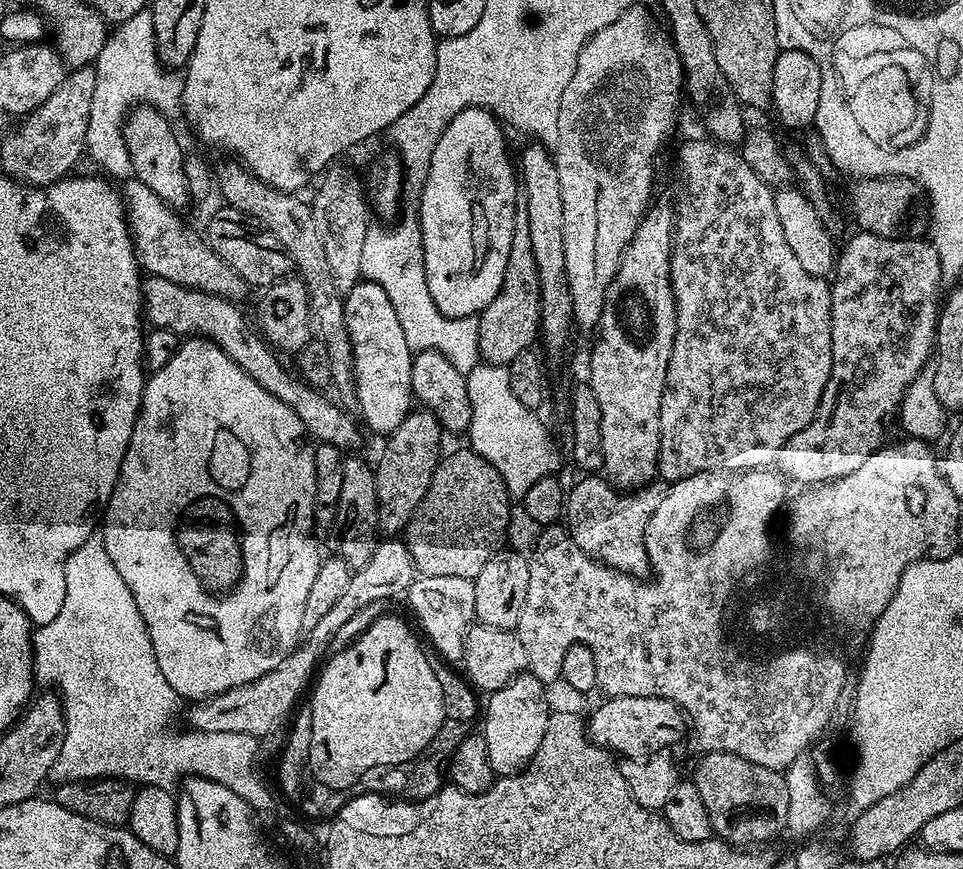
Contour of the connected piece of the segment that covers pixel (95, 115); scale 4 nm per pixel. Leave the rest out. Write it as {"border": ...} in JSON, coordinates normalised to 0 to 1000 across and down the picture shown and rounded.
{"border":[[[154,12],[119,29],[112,47],[106,53],[106,62],[102,62],[98,77],[98,117],[93,117],[93,145],[89,145],[87,168],[90,178],[96,178],[109,193],[109,199],[121,198],[125,205],[133,205],[137,203],[137,192],[135,177],[131,173],[129,135],[138,122],[150,121],[169,122],[175,135],[186,135],[191,98],[186,86],[175,85],[167,75],[162,61],[158,15]]]}

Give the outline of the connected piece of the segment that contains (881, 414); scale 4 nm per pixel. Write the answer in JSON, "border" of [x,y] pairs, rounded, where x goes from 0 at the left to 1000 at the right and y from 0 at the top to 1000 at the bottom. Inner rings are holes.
{"border":[[[894,266],[888,270],[877,278],[873,290],[871,287],[862,322],[864,420],[858,449],[854,449],[854,458],[841,490],[829,495],[825,504],[817,506],[807,518],[804,530],[805,542],[819,554],[828,552],[831,559],[857,557],[879,545],[887,545],[903,522],[911,520],[916,513],[917,506],[914,505],[918,502],[918,487],[931,478],[945,440],[961,427],[970,405],[978,314],[974,292],[967,280],[960,274],[934,276]]]}

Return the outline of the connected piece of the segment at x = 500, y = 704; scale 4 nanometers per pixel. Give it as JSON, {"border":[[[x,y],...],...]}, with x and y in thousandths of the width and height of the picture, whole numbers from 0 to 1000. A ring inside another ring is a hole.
{"border":[[[551,776],[535,778],[521,794],[506,802],[507,811],[502,811],[501,846],[505,849],[505,868],[509,868],[509,881],[516,894],[536,893],[547,884],[555,872],[563,849],[567,845],[567,831],[571,823],[567,788]]]}

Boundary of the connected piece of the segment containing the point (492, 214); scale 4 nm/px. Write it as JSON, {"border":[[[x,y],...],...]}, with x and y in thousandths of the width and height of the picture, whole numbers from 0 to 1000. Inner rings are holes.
{"border":[[[504,124],[480,127],[455,159],[434,222],[442,329],[447,329],[451,352],[455,352],[457,360],[467,366],[494,364],[502,359],[506,350],[513,348],[525,315],[525,297],[530,297],[530,278],[534,274],[538,203],[534,197],[533,181],[531,184],[526,180],[522,150],[520,139]]]}

